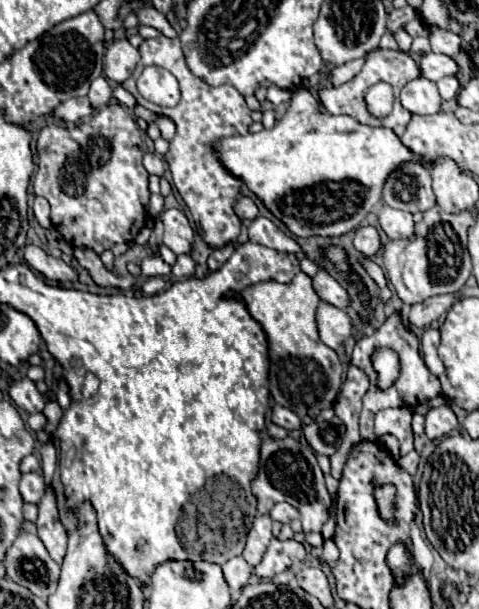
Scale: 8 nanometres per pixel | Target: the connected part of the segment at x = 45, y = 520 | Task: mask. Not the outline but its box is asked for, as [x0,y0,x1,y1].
[35,490,67,566]

